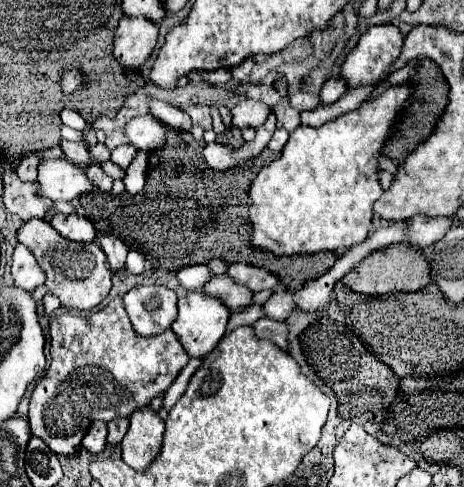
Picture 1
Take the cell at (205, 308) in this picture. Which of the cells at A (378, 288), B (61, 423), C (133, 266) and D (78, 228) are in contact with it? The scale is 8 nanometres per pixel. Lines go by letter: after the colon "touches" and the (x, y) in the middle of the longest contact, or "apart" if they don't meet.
A: apart
B: touches (180, 342)
C: apart
D: apart

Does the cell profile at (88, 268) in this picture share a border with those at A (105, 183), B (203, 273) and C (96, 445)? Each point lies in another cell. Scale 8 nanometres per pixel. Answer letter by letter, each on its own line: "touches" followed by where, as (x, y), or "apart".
A: apart
B: apart
C: apart

